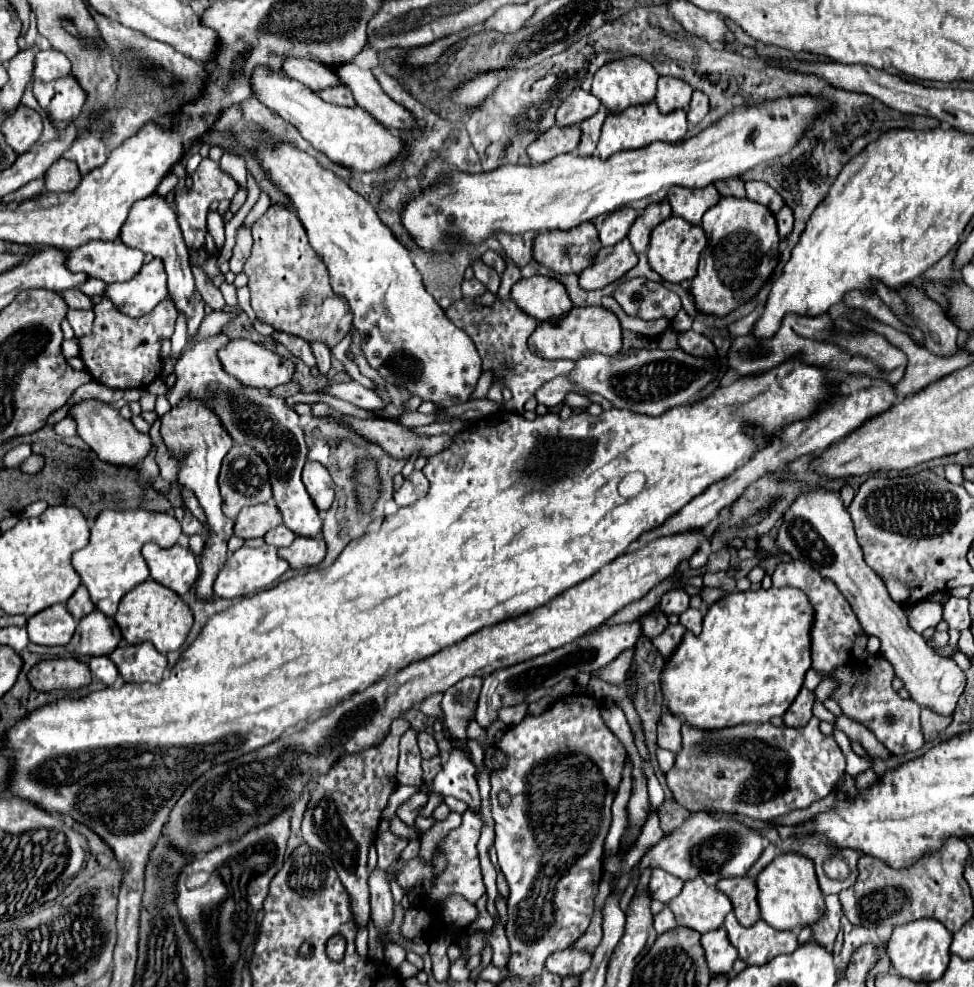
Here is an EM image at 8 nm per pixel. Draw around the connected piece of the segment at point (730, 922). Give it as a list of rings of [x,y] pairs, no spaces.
[[[729,912],[725,918],[725,928],[729,942],[737,948],[739,958],[745,964],[767,964],[779,954],[791,954],[799,944],[793,932],[779,932],[767,922],[759,920],[757,924],[743,928],[735,914]]]

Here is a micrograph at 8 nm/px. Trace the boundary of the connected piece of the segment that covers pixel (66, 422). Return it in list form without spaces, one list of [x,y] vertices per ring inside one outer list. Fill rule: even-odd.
[[[63,418],[61,422],[55,424],[55,432],[63,438],[71,438],[71,436],[75,436],[75,422],[71,418]]]

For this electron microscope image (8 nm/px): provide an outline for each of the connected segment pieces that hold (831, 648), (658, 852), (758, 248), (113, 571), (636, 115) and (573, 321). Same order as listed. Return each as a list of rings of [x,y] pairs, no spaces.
[[[799,560],[777,564],[773,572],[773,586],[795,586],[809,596],[815,608],[815,624],[811,628],[813,670],[823,678],[837,680],[837,688],[833,690],[831,698],[837,700],[841,712],[867,726],[891,754],[903,756],[907,752],[919,750],[925,742],[919,722],[921,706],[917,702],[903,700],[893,690],[893,666],[881,654],[867,652],[869,636],[861,628],[857,616],[853,616],[851,606],[847,606],[845,596],[837,590],[837,586],[823,578],[817,570],[811,570],[807,562]]]
[[[711,812],[691,814],[691,818],[681,828],[663,838],[641,858],[637,872],[641,874],[645,868],[661,868],[681,880],[703,878],[707,886],[715,886],[725,876],[747,876],[749,868],[763,852],[763,838],[757,832],[749,830],[745,824],[731,820],[729,814],[721,816],[723,818],[717,820],[711,816]]]
[[[721,198],[717,206],[705,212],[701,228],[707,236],[707,248],[699,264],[699,272],[691,282],[691,296],[701,314],[727,316],[749,302],[777,266],[777,222],[771,210],[763,204],[747,198]]]
[[[105,510],[97,516],[91,528],[89,544],[73,554],[73,566],[87,586],[93,604],[107,616],[117,612],[121,598],[137,584],[149,578],[149,568],[141,556],[141,546],[145,542],[155,542],[161,548],[175,546],[181,536],[181,524],[175,516],[149,510]]]
[[[655,102],[653,104],[645,104],[645,106],[631,106],[621,114],[609,114],[603,130],[601,130],[601,138],[597,144],[597,152],[599,158],[607,160],[611,154],[619,152],[619,150],[637,150],[643,146],[649,146],[651,142],[681,142],[687,134],[687,116],[683,110],[675,110],[671,114],[659,114]]]
[[[583,306],[583,308],[571,308],[563,318],[555,322],[543,322],[537,326],[537,330],[529,338],[529,346],[533,354],[539,354],[547,360],[579,360],[589,354],[607,354],[613,356],[621,350],[621,326],[617,316],[603,308],[603,306]]]

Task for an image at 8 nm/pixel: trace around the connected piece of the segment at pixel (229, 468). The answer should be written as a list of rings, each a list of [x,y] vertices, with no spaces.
[[[233,446],[229,454],[223,458],[219,488],[221,488],[221,498],[223,498],[223,514],[227,518],[237,518],[243,506],[255,506],[259,502],[269,502],[273,498],[267,462],[263,462],[263,458],[259,458],[259,452],[251,450],[249,446]]]

